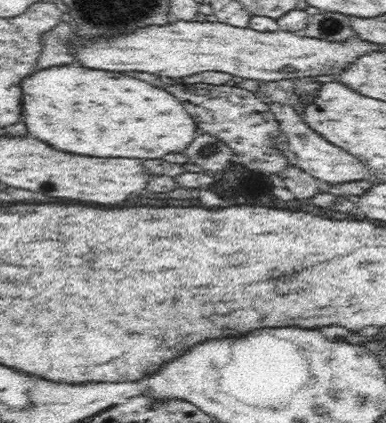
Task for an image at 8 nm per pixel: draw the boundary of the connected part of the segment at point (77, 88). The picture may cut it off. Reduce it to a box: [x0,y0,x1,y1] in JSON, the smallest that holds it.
[21,66,197,160]

